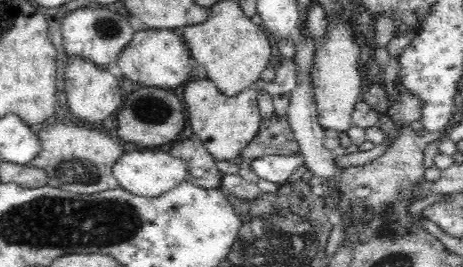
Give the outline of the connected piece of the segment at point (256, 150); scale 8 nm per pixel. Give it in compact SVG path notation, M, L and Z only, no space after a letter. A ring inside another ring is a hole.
M274 113L271 118L262 119L258 134L238 156L242 160L252 162L266 155L298 154L299 150L288 118L278 117Z

